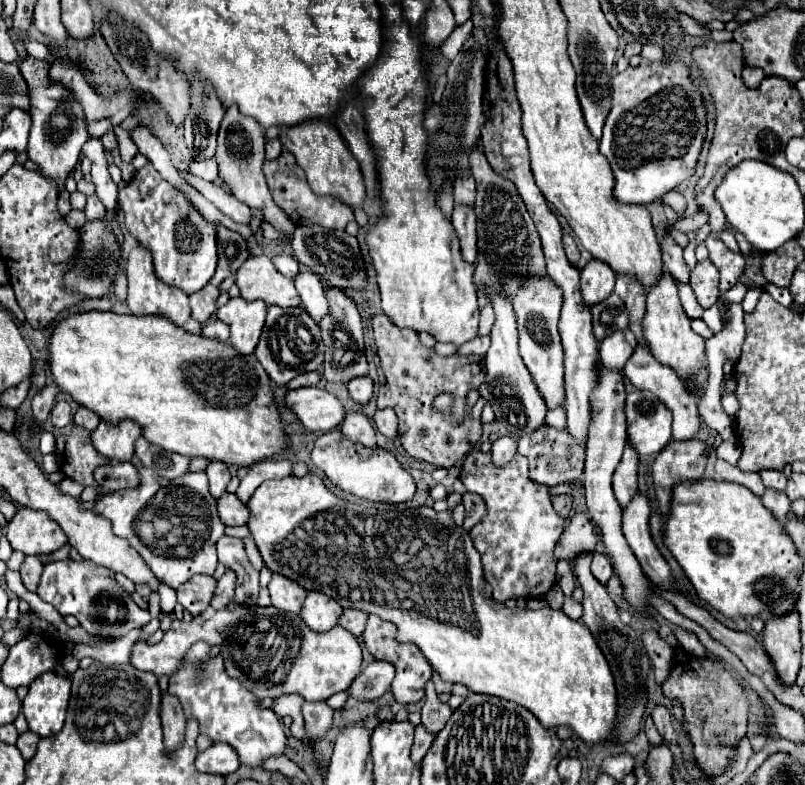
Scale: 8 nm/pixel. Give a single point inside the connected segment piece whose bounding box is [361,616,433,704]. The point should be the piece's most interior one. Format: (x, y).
(412, 669)

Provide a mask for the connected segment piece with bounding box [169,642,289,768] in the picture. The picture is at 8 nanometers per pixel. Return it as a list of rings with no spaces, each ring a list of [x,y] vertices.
[[[195,644],[187,652],[181,668],[169,680],[169,694],[179,698],[185,716],[199,722],[199,730],[203,736],[209,736],[213,742],[227,742],[229,746],[233,746],[239,754],[241,764],[261,768],[265,760],[283,756],[289,746],[289,738],[279,716],[271,710],[259,708],[257,698],[237,680],[225,674],[221,656],[207,660],[207,654],[207,644]]]

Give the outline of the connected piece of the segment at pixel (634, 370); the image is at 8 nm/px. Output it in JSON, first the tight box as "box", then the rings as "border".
{"box":[623,346,701,440],"border":[[[637,346],[637,350],[629,358],[629,362],[625,364],[623,374],[631,380],[631,384],[637,390],[649,390],[651,394],[661,398],[661,402],[665,402],[665,406],[673,414],[673,440],[693,440],[697,436],[699,424],[701,424],[701,416],[699,416],[699,410],[697,410],[697,400],[685,390],[683,382],[675,374],[675,370],[659,364],[647,348]]]}

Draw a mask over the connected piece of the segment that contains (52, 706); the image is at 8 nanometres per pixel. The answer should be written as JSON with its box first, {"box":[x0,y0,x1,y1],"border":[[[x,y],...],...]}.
{"box":[23,672,71,738],"border":[[[45,672],[29,684],[29,694],[23,700],[23,714],[29,730],[41,738],[57,734],[65,722],[69,692],[71,680],[55,672]]]}

